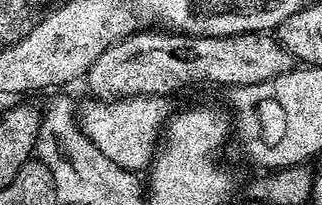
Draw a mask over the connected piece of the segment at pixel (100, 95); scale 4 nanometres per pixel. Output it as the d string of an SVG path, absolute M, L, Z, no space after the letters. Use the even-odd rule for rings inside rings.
M257 30L211 38L192 38L177 32L138 33L131 32L127 38L112 44L84 75L84 83L94 93L91 95L95 99L170 96L177 86L185 82L215 82L225 88L260 84L286 74L296 66L296 59L270 32ZM146 78L154 78L154 82Z

